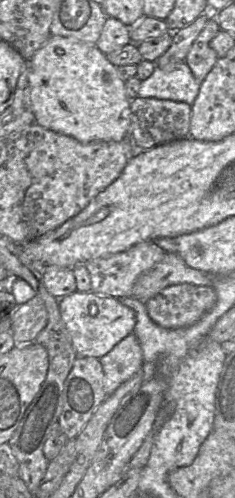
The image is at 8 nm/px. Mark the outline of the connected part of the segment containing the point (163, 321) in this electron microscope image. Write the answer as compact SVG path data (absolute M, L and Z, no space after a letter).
M168 286L146 302L148 316L162 328L185 328L196 323L216 303L211 286Z

